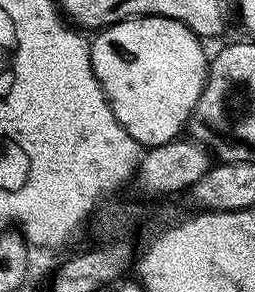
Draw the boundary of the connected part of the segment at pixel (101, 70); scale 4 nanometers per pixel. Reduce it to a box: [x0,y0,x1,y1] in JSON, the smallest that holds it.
[91,17,210,147]

